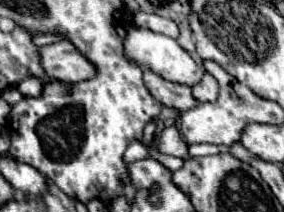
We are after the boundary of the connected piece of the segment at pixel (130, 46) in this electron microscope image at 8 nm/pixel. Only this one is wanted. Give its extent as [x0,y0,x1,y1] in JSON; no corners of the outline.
[125,27,203,87]

